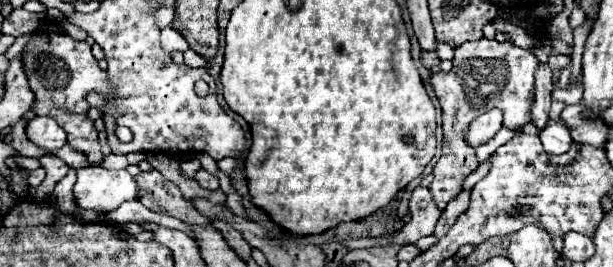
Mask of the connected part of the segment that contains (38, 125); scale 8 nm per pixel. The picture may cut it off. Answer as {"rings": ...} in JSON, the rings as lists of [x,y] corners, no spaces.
{"rings":[[[33,118],[27,122],[25,126],[27,138],[47,150],[57,150],[67,142],[67,134],[65,130],[61,130],[61,126],[53,120],[53,118]]]}

